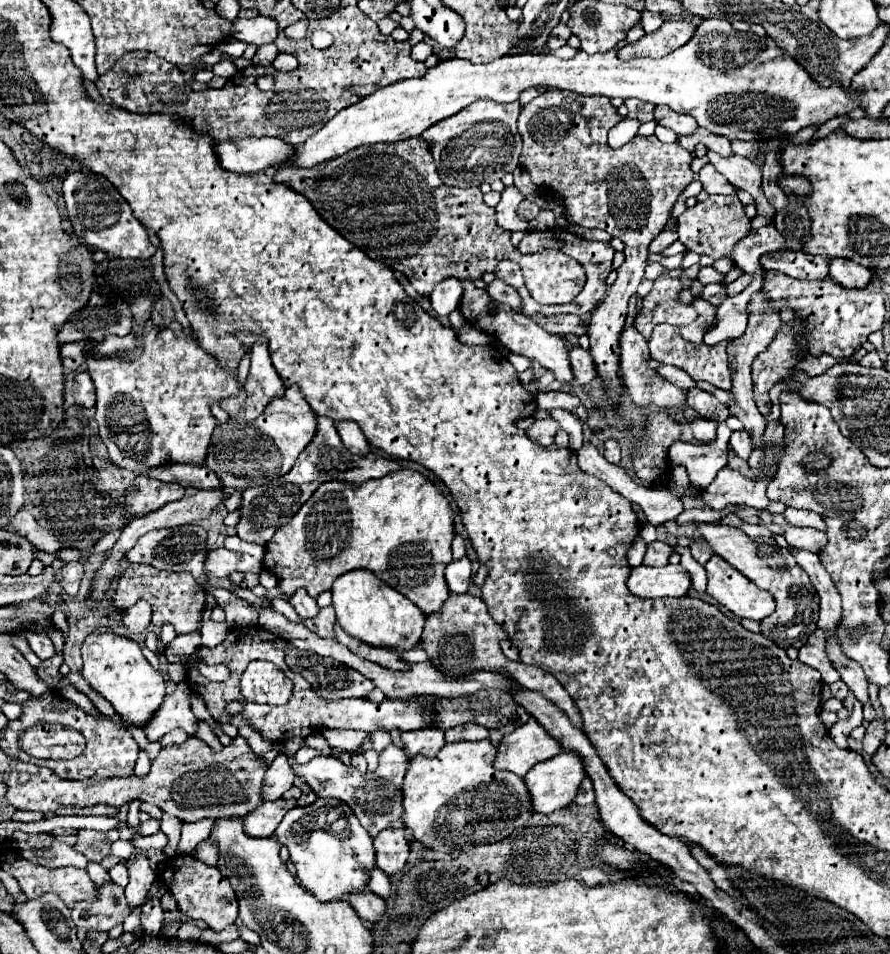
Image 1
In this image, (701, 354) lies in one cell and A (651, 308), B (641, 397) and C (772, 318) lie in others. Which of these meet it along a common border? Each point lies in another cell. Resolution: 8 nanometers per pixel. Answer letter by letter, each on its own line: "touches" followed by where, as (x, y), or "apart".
A: touches (662, 323)
B: touches (648, 349)
C: touches (727, 364)

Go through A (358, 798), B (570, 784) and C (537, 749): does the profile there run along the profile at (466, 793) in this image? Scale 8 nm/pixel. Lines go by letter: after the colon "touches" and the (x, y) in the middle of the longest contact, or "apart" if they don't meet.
A: touches (402, 788)
B: touches (528, 794)
C: touches (504, 769)

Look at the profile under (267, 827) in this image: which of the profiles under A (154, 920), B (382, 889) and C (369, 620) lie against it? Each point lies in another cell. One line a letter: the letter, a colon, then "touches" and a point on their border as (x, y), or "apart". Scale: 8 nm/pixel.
A: apart
B: apart
C: apart

